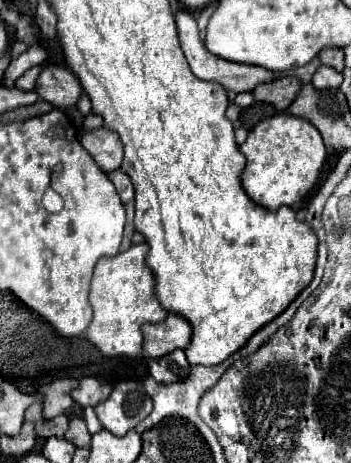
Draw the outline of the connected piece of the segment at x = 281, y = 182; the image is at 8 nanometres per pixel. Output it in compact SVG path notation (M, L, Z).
M283 112L261 120L249 132L239 150L247 158L241 176L243 188L259 206L269 212L275 212L279 206L293 206L295 202L303 200L315 186L327 154L323 138L311 122Z

